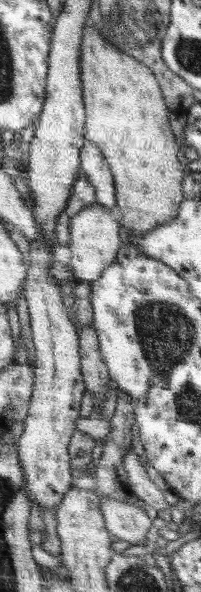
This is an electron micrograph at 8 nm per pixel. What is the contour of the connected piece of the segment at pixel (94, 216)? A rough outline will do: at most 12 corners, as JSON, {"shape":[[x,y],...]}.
{"shape":[[99,204],[72,219],[71,266],[95,281],[116,261],[121,223]]}

